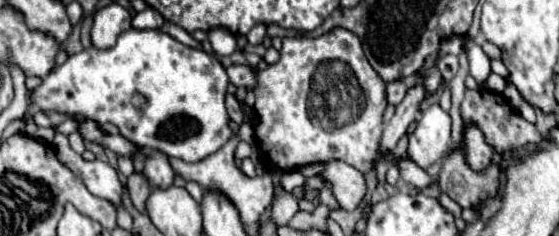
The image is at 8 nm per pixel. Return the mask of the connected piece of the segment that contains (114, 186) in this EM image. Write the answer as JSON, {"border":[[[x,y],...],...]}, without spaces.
{"border":[[[61,132],[55,134],[53,144],[59,160],[83,180],[83,184],[91,194],[105,198],[113,204],[121,204],[121,182],[115,168],[111,168],[107,162],[101,160],[93,160],[93,162],[83,160],[77,152],[69,148],[67,136]]]}

